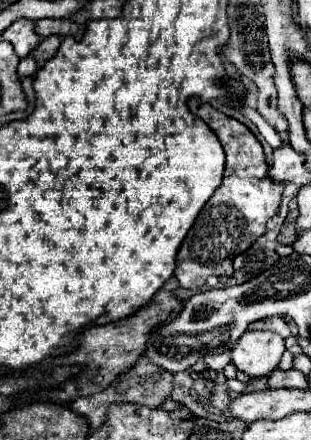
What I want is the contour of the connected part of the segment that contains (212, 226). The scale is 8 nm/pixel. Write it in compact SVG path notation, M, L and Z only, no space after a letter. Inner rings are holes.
M190 98L188 108L214 130L226 152L224 180L198 214L176 258L174 276L180 280L180 286L196 290L206 284L208 276L232 276L232 258L248 250L266 232L266 222L278 212L284 184L276 184L268 178L262 144L242 122L218 112L198 98Z

